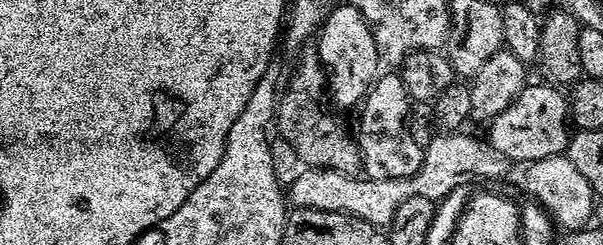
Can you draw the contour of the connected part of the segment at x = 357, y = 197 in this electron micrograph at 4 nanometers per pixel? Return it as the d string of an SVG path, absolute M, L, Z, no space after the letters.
M435 133L431 140L426 140L421 169L417 169L417 173L413 173L407 179L372 179L370 177L355 179L359 177L346 171L334 171L328 167L305 169L301 173L301 177L297 177L297 181L293 181L293 185L289 189L290 206L295 209L308 207L309 209L321 209L322 211L340 211L353 217L361 217L365 221L369 221L369 225L374 227L386 229L391 226L397 205L401 205L401 201L405 201L409 197L420 195L421 197L442 201L450 191L455 191L458 187L473 182L474 179L495 179L502 173L503 166L505 166L503 155L493 150L490 143L482 138L479 138L480 140L474 139L471 135L463 134Z

